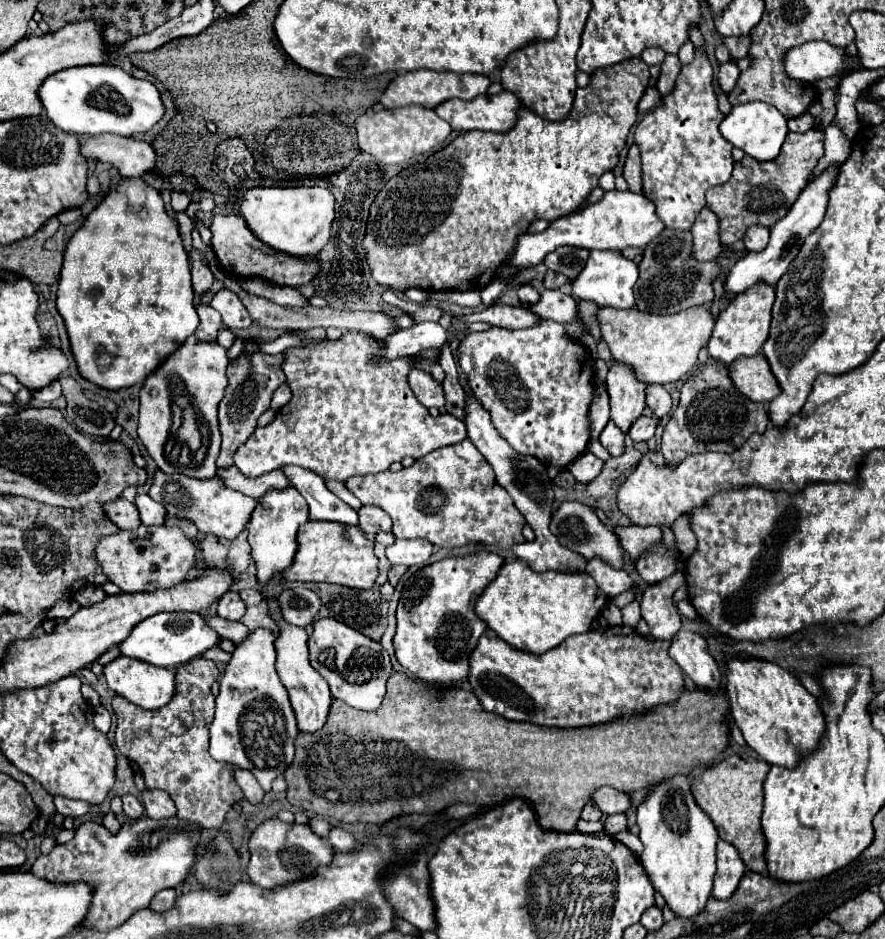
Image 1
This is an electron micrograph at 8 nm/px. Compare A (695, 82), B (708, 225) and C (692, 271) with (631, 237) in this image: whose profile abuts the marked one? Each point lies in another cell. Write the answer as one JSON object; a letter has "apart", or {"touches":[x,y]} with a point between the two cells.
{"A":{"touches":[654,208]},"B":"apart","C":{"touches":[655,238]}}

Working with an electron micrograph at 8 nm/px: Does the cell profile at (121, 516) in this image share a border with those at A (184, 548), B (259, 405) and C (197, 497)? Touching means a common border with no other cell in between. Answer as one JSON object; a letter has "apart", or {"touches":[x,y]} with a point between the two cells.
{"A":{"touches":[130,529]},"B":"apart","C":"apart"}

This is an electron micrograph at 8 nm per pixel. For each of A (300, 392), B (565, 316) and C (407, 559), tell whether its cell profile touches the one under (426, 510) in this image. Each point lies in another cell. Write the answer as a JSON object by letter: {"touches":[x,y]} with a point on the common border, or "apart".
{"A":{"touches":[442,447]},"B":"apart","C":{"touches":[415,538]}}

